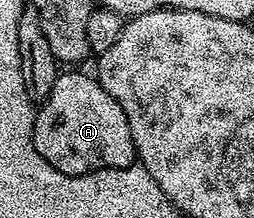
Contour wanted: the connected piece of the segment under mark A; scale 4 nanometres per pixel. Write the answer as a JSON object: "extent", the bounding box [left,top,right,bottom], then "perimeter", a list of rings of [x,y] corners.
{"extent":[33,73,135,174],"perimeter":[[[58,73],[50,94],[36,107],[33,143],[39,156],[64,174],[89,174],[93,170],[132,166],[135,162],[131,124],[127,124],[123,108],[96,77],[85,74]]]}

